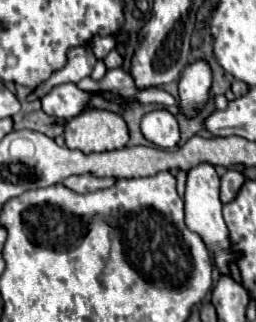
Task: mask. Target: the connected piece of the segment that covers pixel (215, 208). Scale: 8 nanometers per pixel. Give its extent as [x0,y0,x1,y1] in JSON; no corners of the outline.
[185,163,235,273]

